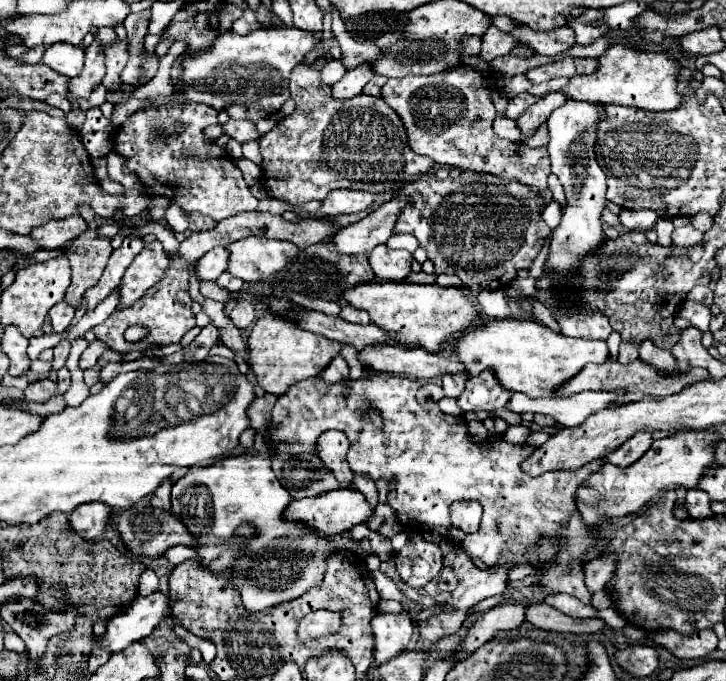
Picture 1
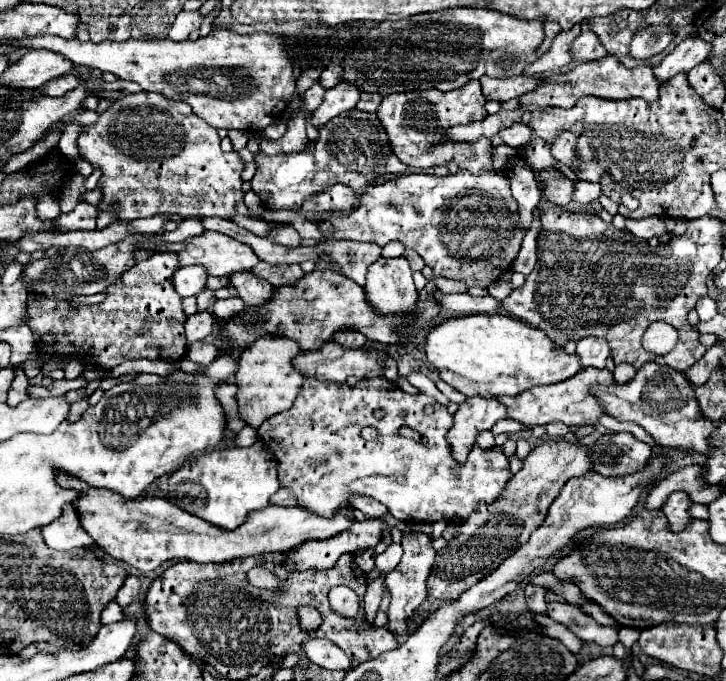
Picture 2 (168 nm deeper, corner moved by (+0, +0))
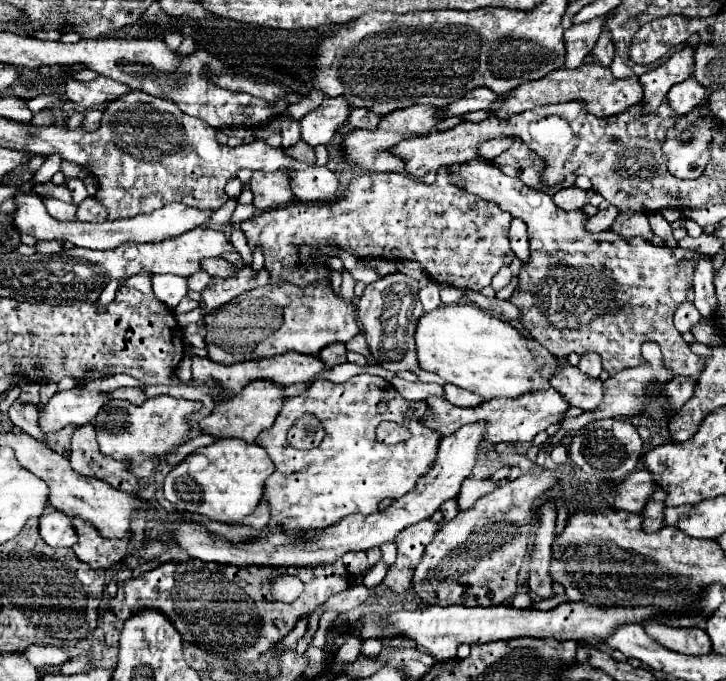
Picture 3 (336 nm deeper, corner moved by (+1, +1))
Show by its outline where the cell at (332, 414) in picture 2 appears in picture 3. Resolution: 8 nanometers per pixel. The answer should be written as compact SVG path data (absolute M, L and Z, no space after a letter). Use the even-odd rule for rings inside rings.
M357 374L347 382L335 384L331 380L317 380L311 388L295 398L287 398L275 424L263 430L255 444L263 446L275 462L275 472L263 486L263 500L271 508L269 528L279 526L287 536L305 538L311 532L319 532L335 526L349 514L373 514L385 498L399 498L415 488L419 476L435 462L439 448L439 434L423 428L417 414L425 414L429 408L425 402L409 402L397 392L371 388L371 374ZM385 402L387 412L379 414L377 404ZM415 410L411 418L403 414ZM303 412L315 414L327 434L323 442L313 450L295 450L287 442L287 430L301 418ZM383 420L397 422L411 432L411 438L395 446L385 446L375 440L375 430Z

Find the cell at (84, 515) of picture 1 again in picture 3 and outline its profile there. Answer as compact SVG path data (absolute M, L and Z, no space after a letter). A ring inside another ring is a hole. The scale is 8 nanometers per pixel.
M49 508L39 518L39 536L53 548L57 546L73 546L77 536L71 528L71 520L63 512L55 512Z

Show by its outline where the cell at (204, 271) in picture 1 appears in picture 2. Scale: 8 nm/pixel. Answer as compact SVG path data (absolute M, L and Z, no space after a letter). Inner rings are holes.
M204 265L180 267L174 277L174 287L176 287L178 295L192 297L192 295L198 295L200 291L204 291L206 279L208 279L208 271L204 269Z

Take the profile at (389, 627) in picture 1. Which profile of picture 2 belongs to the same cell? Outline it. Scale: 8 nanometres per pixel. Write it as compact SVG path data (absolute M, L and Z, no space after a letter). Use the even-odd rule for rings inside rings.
M404 533L402 537L402 547L404 547L404 555L400 559L400 563L396 565L396 569L392 569L390 573L386 573L386 587L392 593L392 603L388 609L388 629L396 639L404 639L408 635L408 619L410 615L424 603L426 599L426 579L430 575L430 569L434 565L434 557L436 551L432 547L432 539L426 533Z

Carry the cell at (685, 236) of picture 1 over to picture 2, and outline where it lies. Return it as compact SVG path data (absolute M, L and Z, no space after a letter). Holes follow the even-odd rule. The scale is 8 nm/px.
M648 217L648 219L628 219L626 229L636 235L638 239L650 239L650 237L662 237L668 233L666 223L662 217Z

